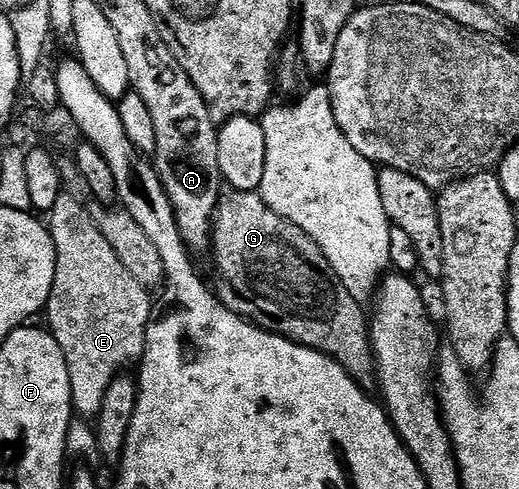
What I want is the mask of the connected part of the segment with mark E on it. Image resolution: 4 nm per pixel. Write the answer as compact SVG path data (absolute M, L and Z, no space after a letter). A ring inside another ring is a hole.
M63 191L55 201L55 207L49 214L49 230L52 235L53 245L56 248L56 271L55 283L51 287L51 295L49 296L49 304L47 306L47 314L49 313L49 322L47 328L52 333L53 338L59 343L59 347L63 347L63 355L67 359L67 375L71 375L71 395L73 396L73 411L76 416L86 419L96 418L98 412L103 407L104 396L111 387L111 383L117 377L122 376L126 372L128 365L136 366L140 362L141 356L145 354L145 329L149 326L151 318L154 316L153 305L149 302L151 297L150 290L145 289L139 283L139 279L135 279L128 271L127 267L119 260L119 255L115 253L115 249L111 247L111 243L103 238L103 233L99 231L98 225L95 224L92 212L69 191Z

